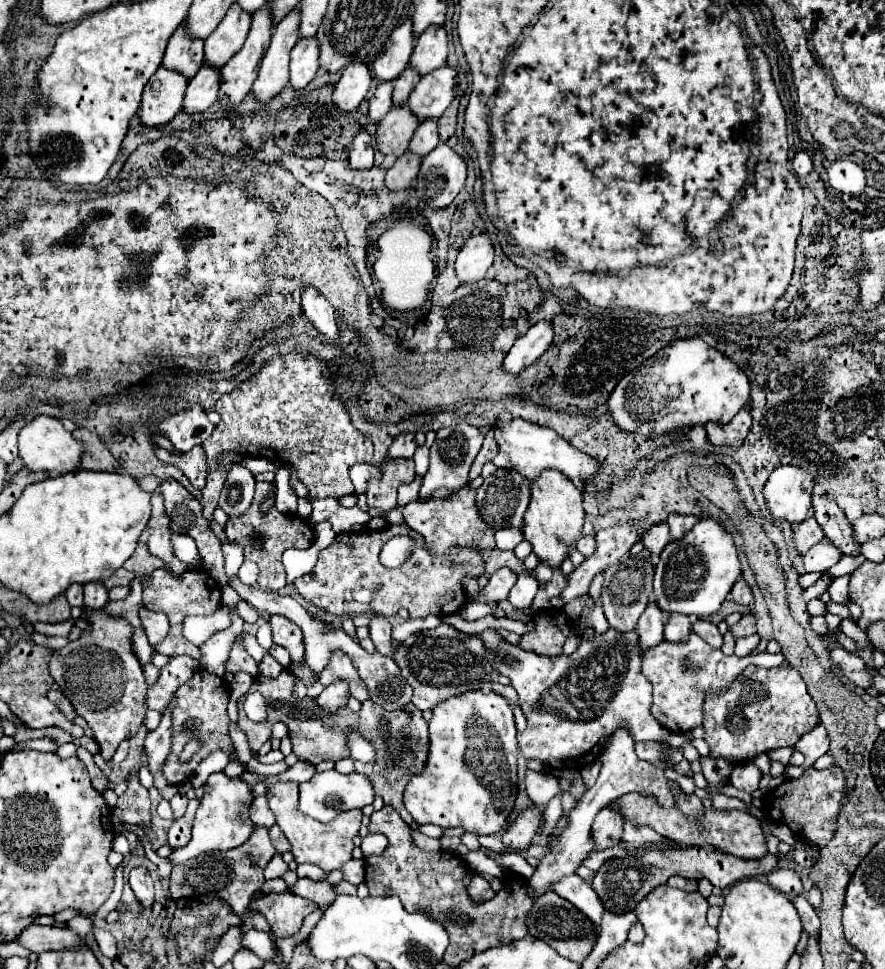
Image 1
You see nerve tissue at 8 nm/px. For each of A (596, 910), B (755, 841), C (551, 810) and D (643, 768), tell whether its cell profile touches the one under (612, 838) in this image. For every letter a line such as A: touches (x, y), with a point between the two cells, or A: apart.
A: apart
B: touches (618, 812)
C: apart
D: touches (591, 826)

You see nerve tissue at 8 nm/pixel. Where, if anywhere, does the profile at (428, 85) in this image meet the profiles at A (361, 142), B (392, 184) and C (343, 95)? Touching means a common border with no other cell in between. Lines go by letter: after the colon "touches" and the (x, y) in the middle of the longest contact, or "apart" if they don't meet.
A: apart
B: apart
C: apart

